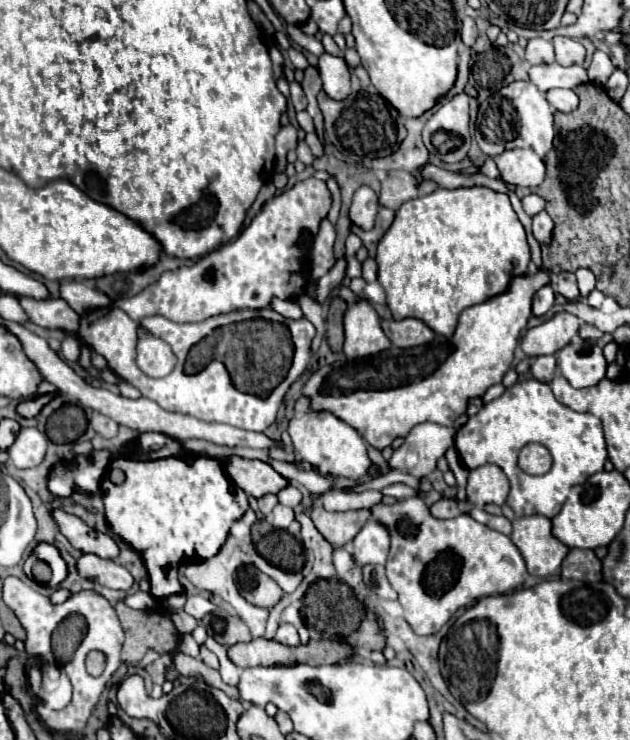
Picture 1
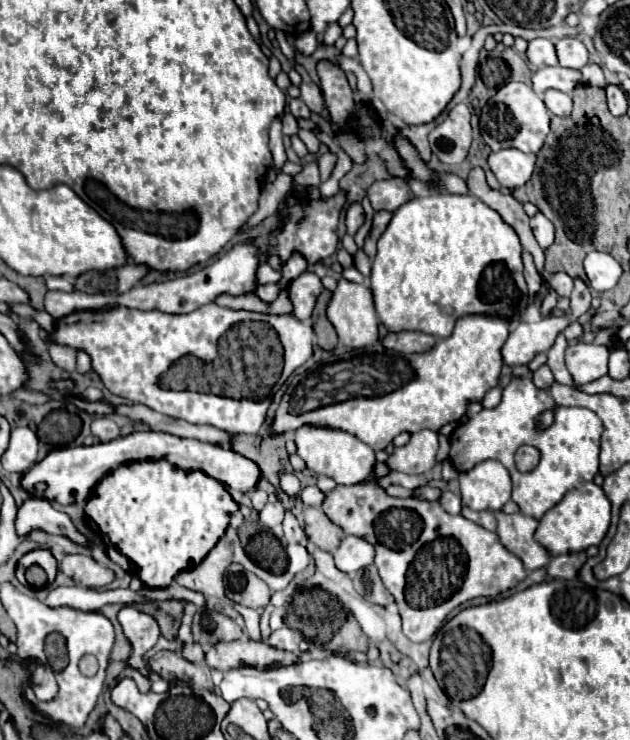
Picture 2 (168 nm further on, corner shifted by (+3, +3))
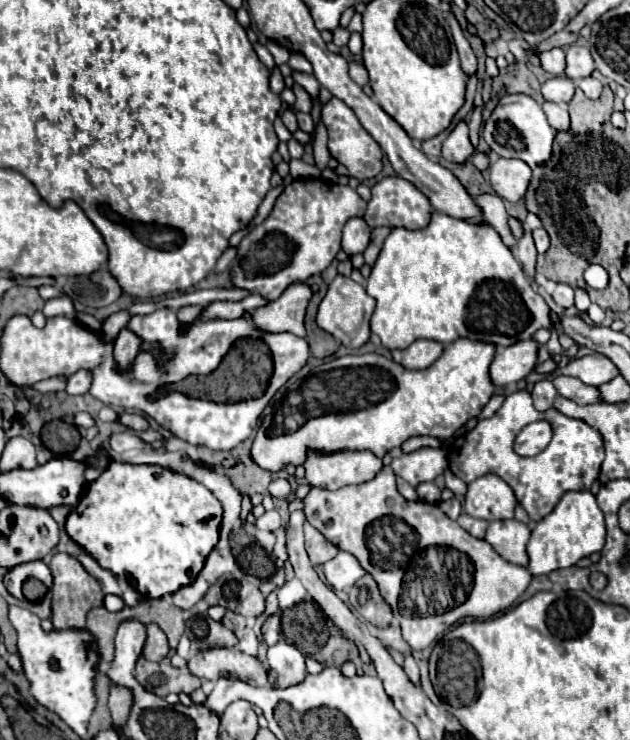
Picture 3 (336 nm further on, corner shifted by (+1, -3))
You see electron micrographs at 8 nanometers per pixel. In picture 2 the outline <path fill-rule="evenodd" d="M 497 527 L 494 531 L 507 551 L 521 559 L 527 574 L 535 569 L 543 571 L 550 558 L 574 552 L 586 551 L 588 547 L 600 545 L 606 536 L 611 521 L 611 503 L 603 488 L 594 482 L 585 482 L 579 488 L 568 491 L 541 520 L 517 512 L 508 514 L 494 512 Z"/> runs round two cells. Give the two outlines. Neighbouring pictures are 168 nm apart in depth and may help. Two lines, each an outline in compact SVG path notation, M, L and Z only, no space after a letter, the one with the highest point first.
M585 482L579 488L568 491L563 499L539 520L534 539L544 547L550 558L574 552L586 551L600 545L606 536L611 521L611 503L603 488L594 482Z
M499 510L494 512L497 527L494 531L507 551L521 559L527 574L535 569L543 571L550 563L550 555L534 539L539 520L517 512L508 514Z

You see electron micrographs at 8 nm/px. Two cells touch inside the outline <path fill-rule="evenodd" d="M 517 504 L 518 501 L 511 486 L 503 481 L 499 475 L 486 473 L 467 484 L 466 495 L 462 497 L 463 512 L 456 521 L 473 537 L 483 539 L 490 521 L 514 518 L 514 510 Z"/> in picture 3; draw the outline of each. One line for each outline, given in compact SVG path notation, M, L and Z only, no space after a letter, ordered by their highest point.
M486 473L467 484L466 495L462 497L464 512L488 522L514 518L517 504L511 486L494 473Z
M464 511L461 512L461 516L459 516L456 521L463 529L465 529L465 531L471 533L473 537L478 537L478 539L483 539L485 537L489 525L488 521L471 517Z

